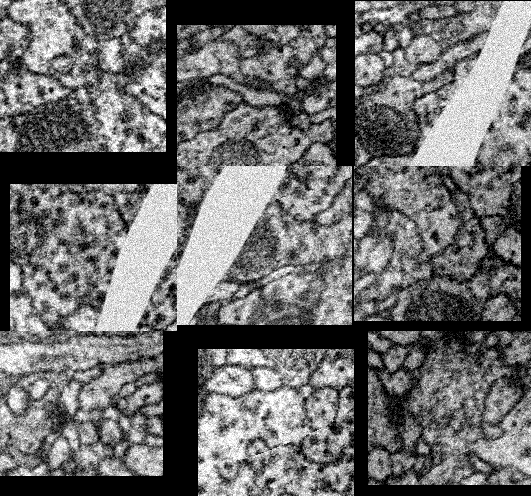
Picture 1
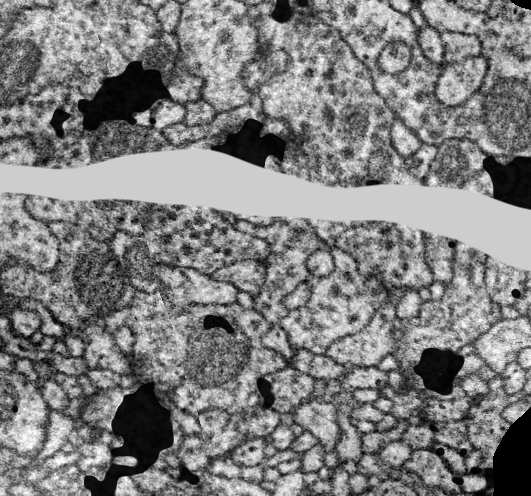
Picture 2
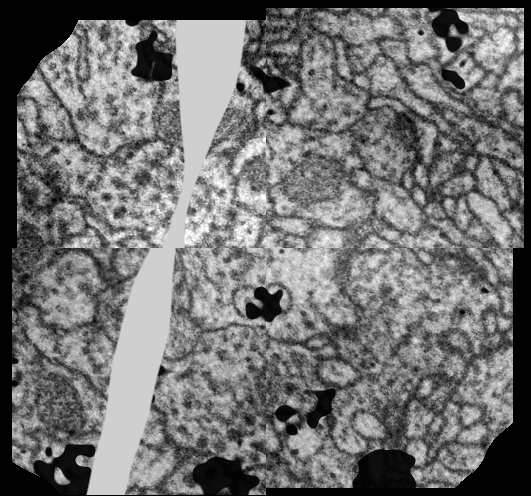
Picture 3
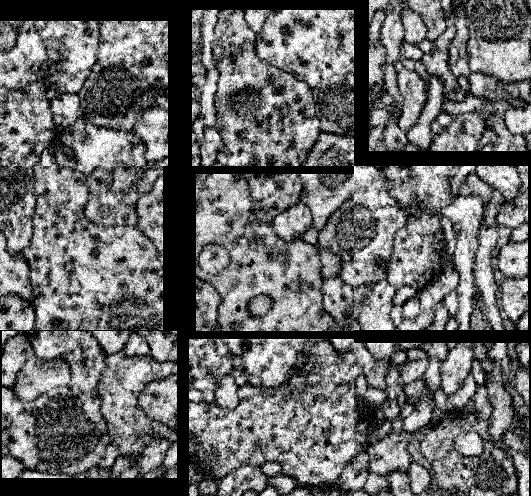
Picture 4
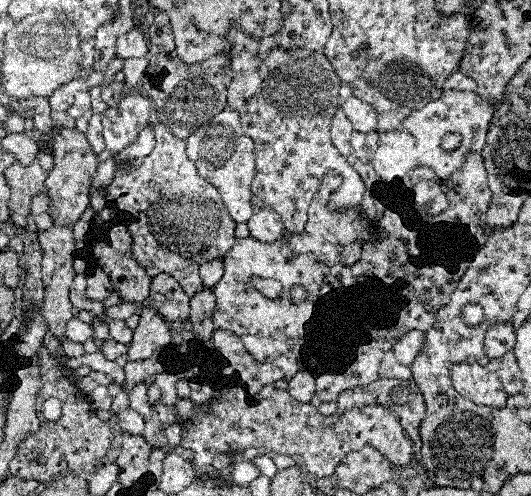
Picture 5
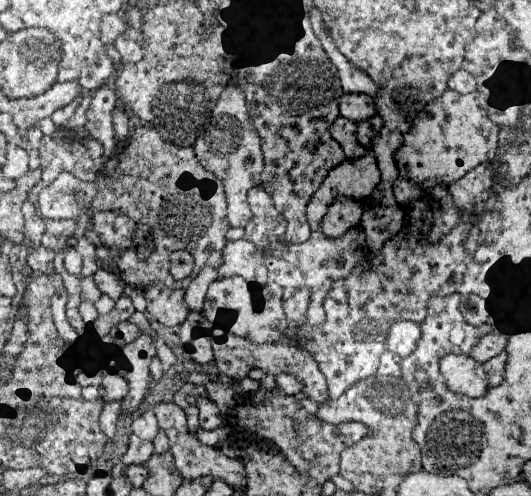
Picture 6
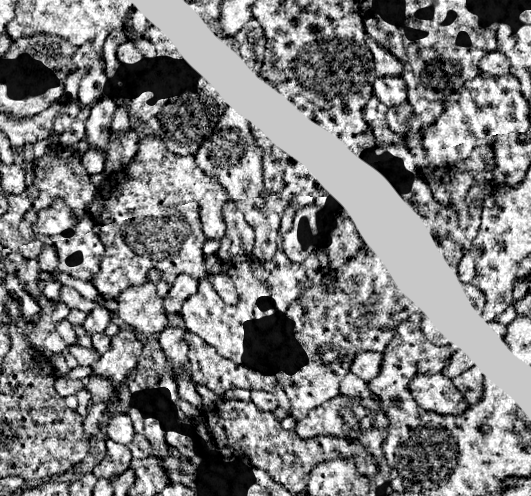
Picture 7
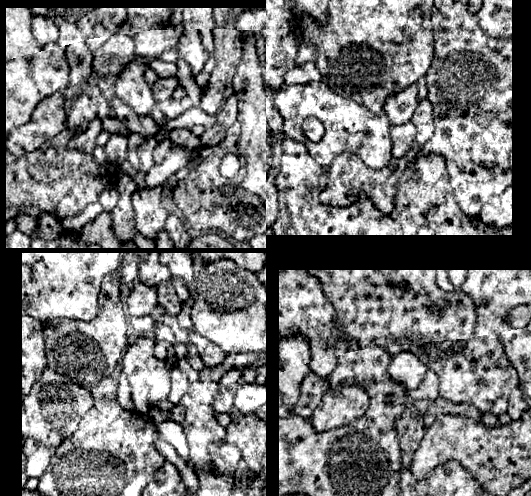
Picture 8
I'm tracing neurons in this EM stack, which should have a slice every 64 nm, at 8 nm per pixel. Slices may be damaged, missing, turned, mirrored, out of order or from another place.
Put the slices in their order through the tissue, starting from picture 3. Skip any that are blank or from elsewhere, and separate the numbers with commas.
3, 4, 1, 8, 5, 2, 7, 6

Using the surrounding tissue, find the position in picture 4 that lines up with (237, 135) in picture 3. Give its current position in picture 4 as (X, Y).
(347, 125)

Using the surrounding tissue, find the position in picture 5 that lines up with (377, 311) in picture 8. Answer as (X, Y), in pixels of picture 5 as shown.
(419, 287)

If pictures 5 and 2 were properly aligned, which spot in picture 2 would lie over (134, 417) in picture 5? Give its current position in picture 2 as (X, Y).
(388, 453)

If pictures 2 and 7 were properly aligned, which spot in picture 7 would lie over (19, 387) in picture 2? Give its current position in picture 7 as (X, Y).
(64, 73)

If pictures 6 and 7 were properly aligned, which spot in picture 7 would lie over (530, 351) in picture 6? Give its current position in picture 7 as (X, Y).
(526, 341)

